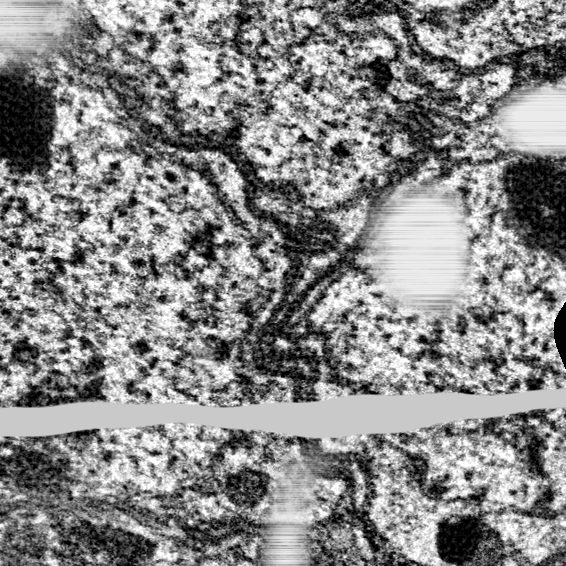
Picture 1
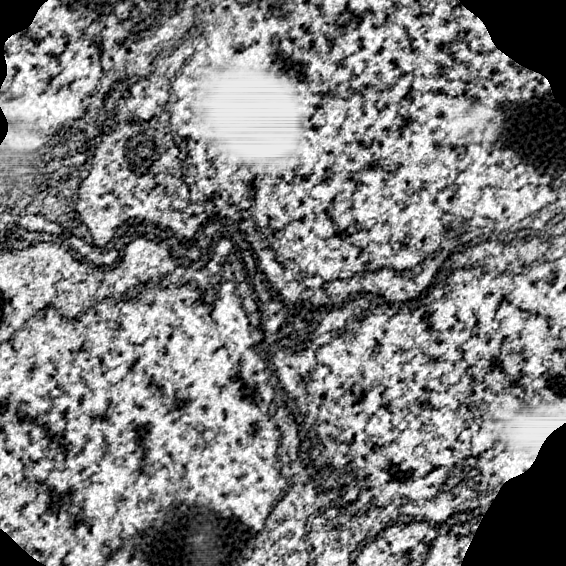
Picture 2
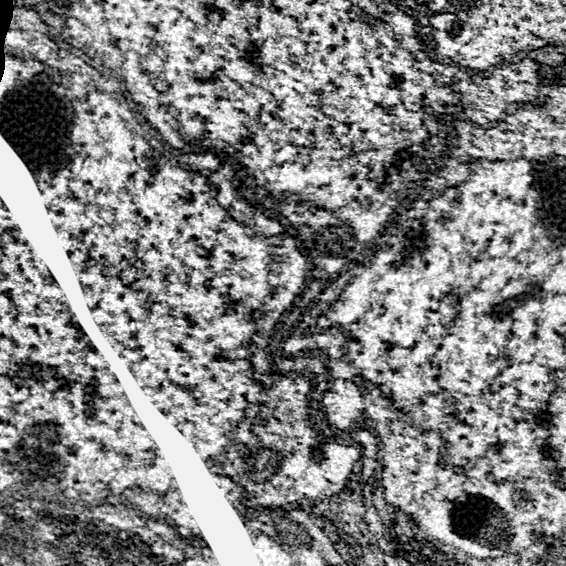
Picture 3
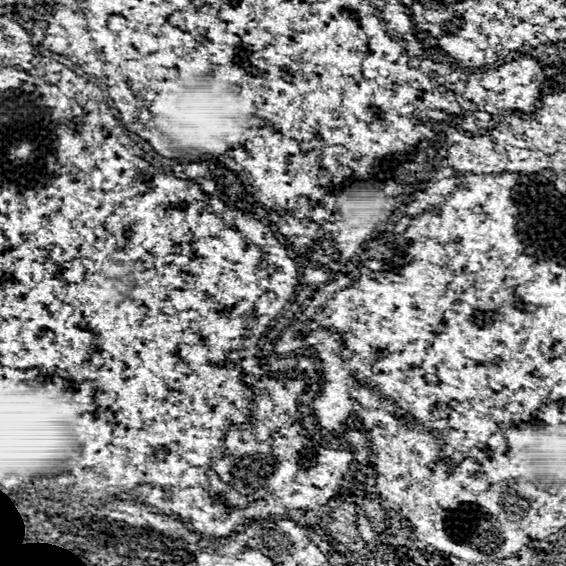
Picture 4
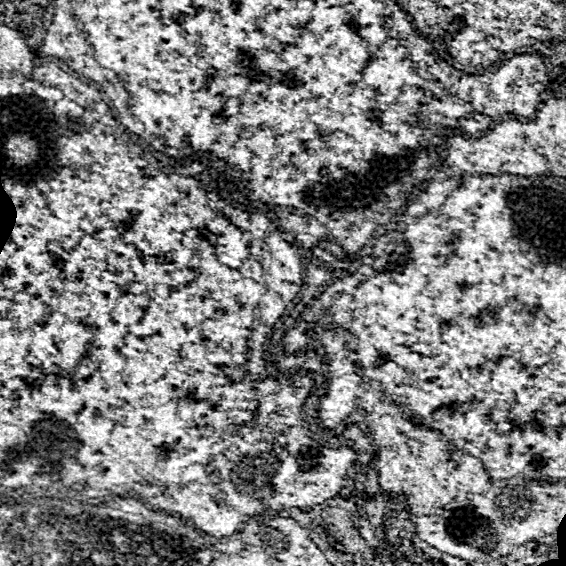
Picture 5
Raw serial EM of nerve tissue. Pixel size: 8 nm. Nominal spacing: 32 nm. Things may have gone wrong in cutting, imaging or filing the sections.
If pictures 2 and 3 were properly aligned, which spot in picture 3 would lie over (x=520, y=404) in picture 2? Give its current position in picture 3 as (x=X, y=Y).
(x=272, y=11)

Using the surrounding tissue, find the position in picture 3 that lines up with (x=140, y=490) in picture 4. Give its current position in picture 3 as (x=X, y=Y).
(x=131, y=494)

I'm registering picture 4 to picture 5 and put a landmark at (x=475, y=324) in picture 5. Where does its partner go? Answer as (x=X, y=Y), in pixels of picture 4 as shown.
(x=474, y=323)

